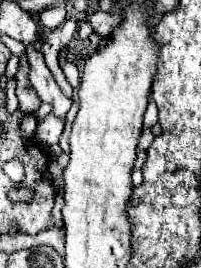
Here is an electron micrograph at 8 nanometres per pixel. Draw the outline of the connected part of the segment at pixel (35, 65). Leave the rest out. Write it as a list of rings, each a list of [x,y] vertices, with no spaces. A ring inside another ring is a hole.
[[[26,47],[26,57],[28,57],[28,63],[30,66],[29,80],[32,87],[38,94],[38,97],[42,99],[42,103],[52,103],[54,107],[54,115],[58,117],[66,117],[72,101],[60,91],[60,87],[56,85],[50,69],[46,67],[44,63],[44,57],[42,57],[42,51],[36,47]]]

